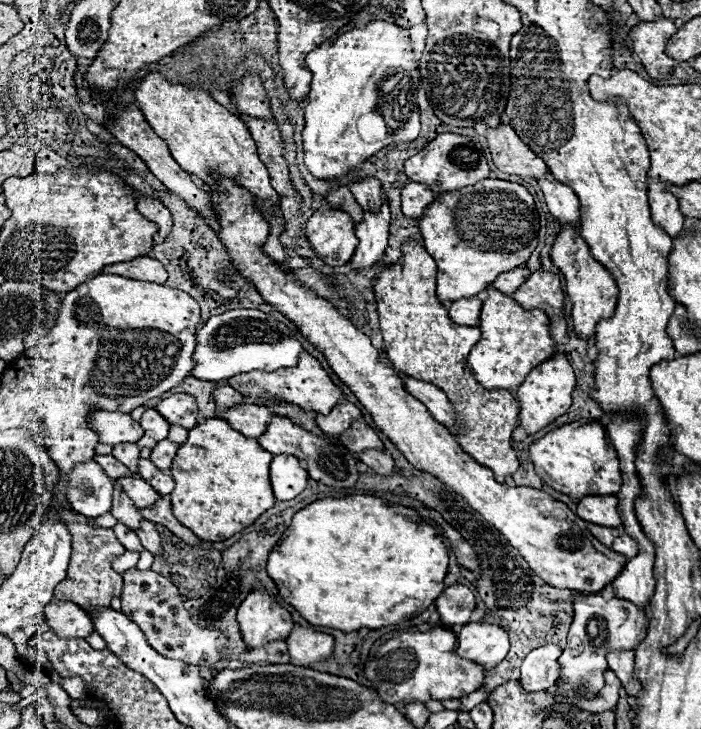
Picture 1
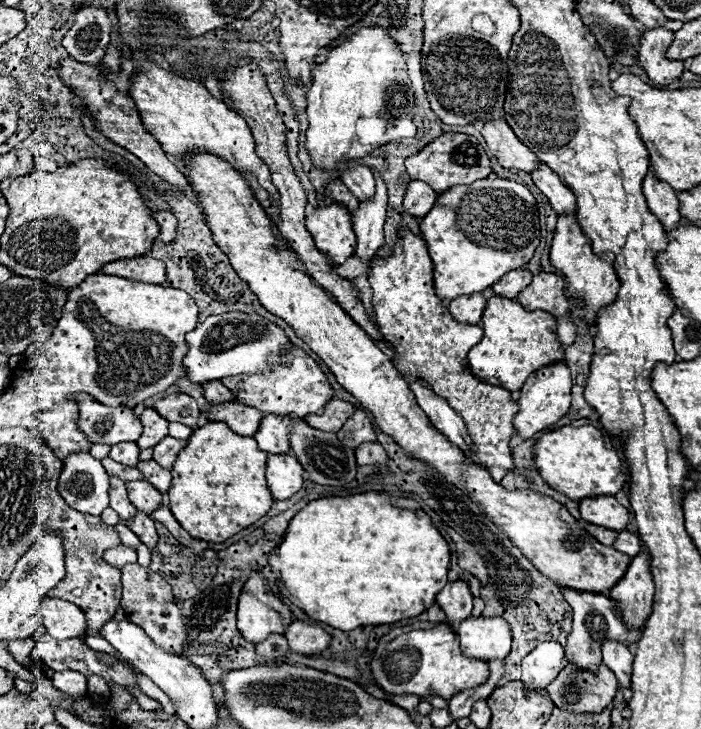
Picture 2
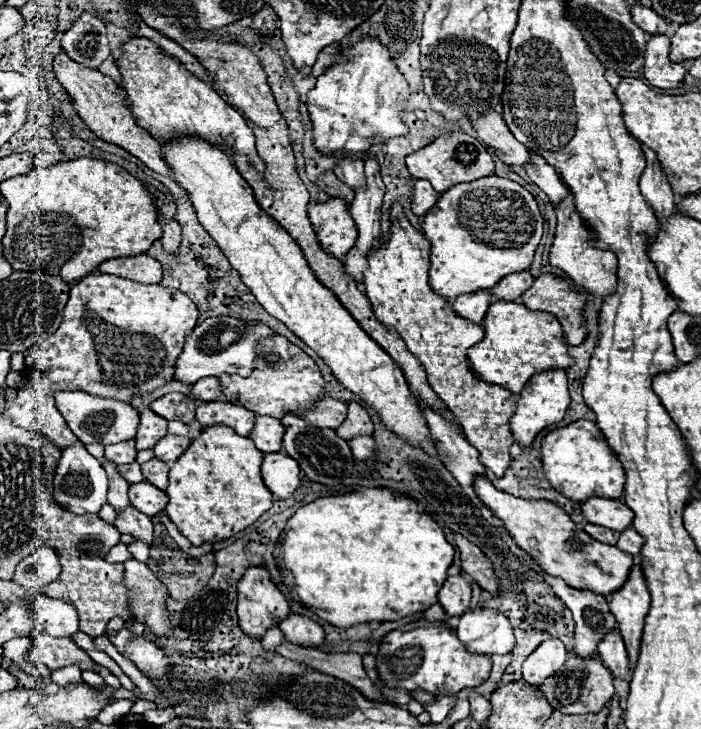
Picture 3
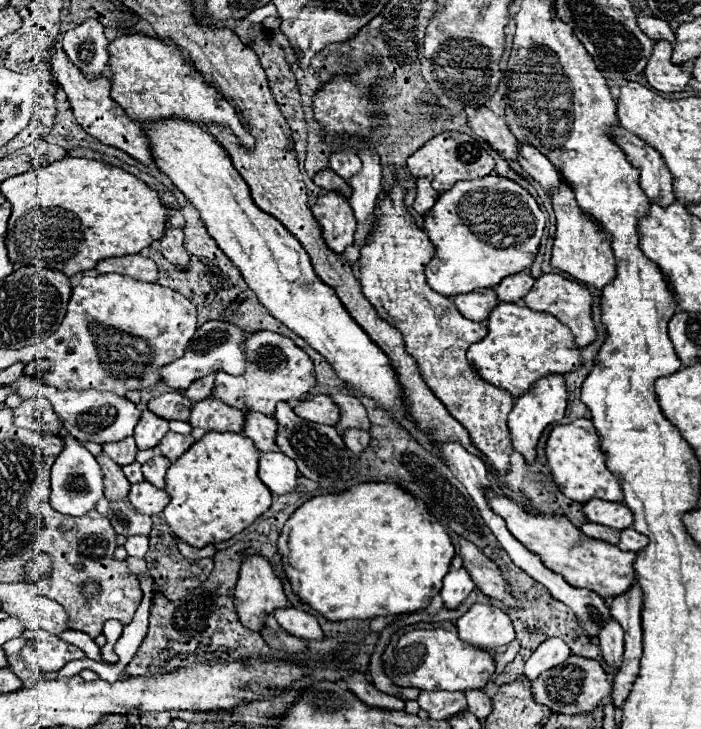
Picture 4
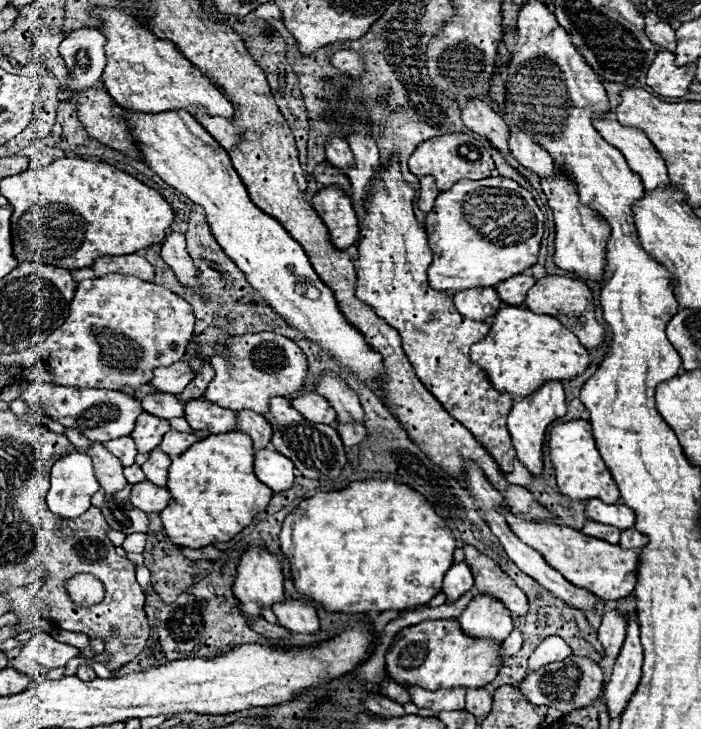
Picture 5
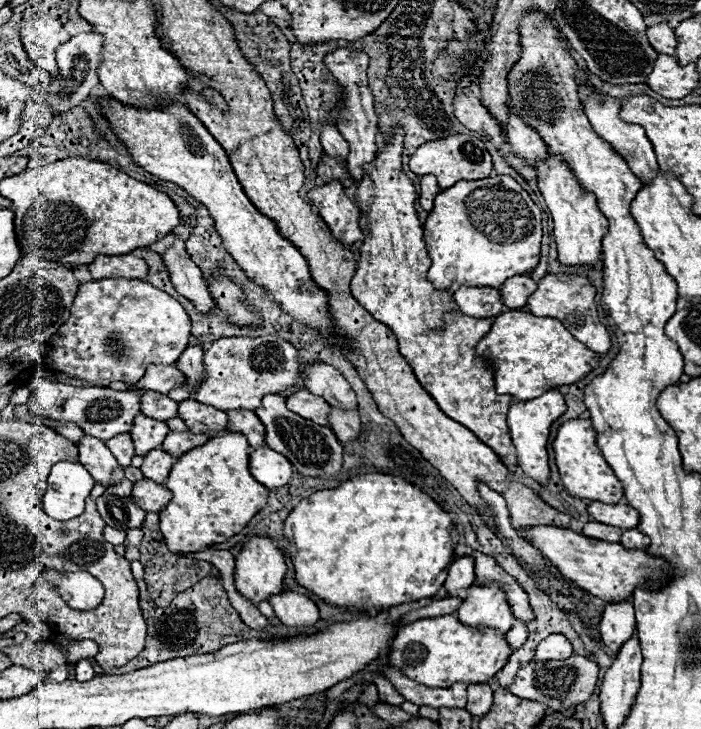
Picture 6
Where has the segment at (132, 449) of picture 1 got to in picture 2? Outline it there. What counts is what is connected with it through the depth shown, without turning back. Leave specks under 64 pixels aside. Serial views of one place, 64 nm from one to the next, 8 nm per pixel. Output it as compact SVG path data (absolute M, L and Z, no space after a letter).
M120 442L120 444L112 446L110 458L120 464L126 464L126 466L136 466L138 452L140 452L140 448L136 446L136 442Z

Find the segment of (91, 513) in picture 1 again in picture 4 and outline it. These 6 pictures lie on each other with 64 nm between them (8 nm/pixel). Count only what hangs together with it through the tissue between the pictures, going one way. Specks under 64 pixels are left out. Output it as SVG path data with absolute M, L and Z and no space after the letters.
M62 428L60 434L64 438L64 450L60 452L60 456L56 458L56 462L52 466L50 504L54 510L58 510L62 514L84 516L96 508L96 502L100 498L104 498L102 470L100 470L100 464L96 462L96 458L76 438L72 438L72 435L65 428Z

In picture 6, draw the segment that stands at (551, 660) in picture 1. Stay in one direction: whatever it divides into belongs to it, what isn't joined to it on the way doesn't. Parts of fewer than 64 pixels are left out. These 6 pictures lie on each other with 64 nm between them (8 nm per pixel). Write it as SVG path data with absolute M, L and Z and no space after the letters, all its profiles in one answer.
M550 634L536 646L534 662L548 662L548 660L564 660L572 656L572 644L562 634Z

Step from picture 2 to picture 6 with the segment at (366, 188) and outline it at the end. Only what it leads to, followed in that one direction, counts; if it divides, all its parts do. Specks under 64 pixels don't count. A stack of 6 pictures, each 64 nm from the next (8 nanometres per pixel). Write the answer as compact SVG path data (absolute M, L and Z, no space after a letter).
M324 126L322 128L322 136L320 136L320 142L324 146L324 152L330 156L330 158L338 158L342 162L346 162L348 158L348 142L342 138L342 134L334 128L334 126Z

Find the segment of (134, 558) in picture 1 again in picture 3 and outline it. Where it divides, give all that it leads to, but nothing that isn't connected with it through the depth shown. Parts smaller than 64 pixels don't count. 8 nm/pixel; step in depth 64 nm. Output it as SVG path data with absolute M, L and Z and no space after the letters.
M116 544L108 554L106 554L106 560L112 562L112 564L120 564L120 562L126 562L128 558L134 558L130 552L128 552L128 546L126 544Z

